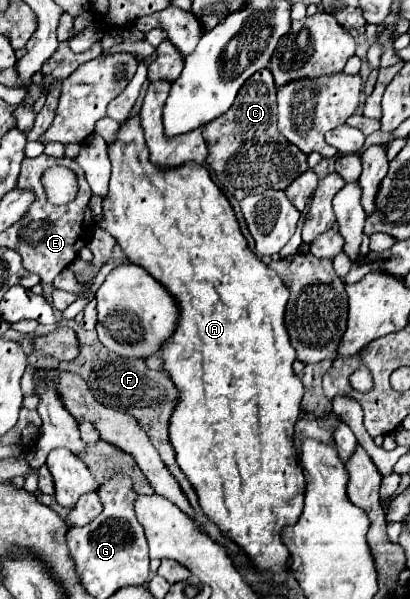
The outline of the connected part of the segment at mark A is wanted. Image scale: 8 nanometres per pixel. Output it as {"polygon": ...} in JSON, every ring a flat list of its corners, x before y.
{"polygon":[[130,116,126,122,120,124,120,130,116,132,116,140,112,144,108,144,108,156,112,160,112,176,110,176,108,194,102,198,104,216,102,216,102,220,96,222,96,228,112,234,116,238,116,242,120,244,120,248,124,250,126,258,132,264,146,268,146,272,150,272,158,282,162,282,166,286,166,290,170,290,170,294,178,300,180,310,182,310,176,334,166,342,166,346,162,350,164,370,170,374,170,378,176,382,176,386,180,386,180,402,176,404,176,410,174,410,172,422,170,422,170,438,172,438,172,446,176,450,176,460,178,460,182,472,190,478,192,486,196,488,204,514,210,516,220,526,222,534,226,534,236,544,240,544,242,550,252,558,252,562,260,570,272,572,274,582,284,582,286,568,288,568,286,564,288,564,290,554,280,538,280,532,286,524,296,522,296,518,300,516,300,510,302,510,302,500,304,500,304,474,300,470,300,464,296,460,292,460,296,456,296,450,292,446,292,434,294,434,294,424,300,418,300,400,304,394,304,386,292,370,296,352,290,346,288,332,284,330,284,308,286,308,286,302,290,296,288,288,284,286,280,276,276,272,268,270,268,266,262,260,258,260,254,256,254,252,248,248,248,242,240,232,240,224,236,220,236,214,234,214,228,198,212,182,210,172,202,164,186,162,176,168,160,168,150,160,150,152,144,142,144,130,140,124,140,116]]}

